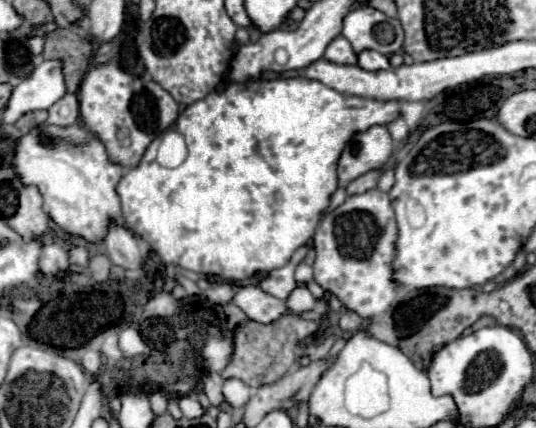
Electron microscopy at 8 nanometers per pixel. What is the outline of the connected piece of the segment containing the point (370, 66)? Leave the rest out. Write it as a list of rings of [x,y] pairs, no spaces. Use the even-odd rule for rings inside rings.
[[[361,51],[357,55],[359,59],[359,67],[365,71],[381,71],[381,69],[389,69],[389,59],[377,51]]]

